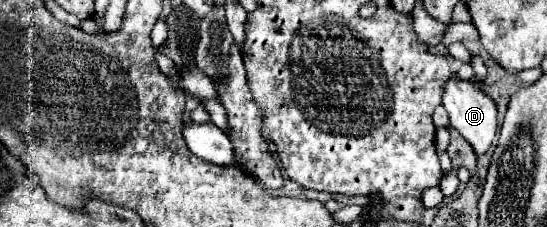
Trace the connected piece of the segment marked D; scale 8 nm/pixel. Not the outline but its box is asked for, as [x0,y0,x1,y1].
[443,76,497,156]

